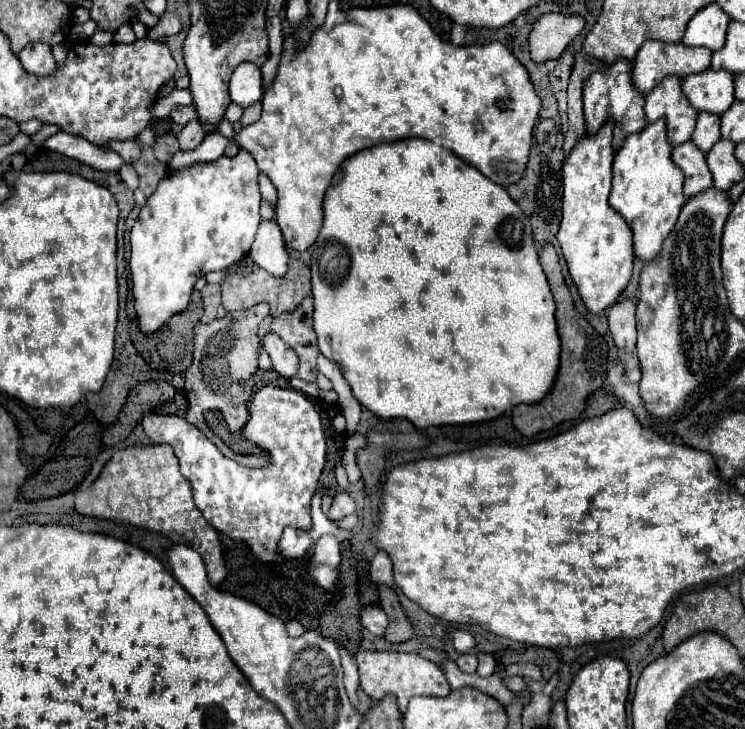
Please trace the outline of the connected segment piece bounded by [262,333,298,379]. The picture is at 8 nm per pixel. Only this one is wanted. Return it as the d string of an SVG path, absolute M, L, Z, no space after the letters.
M268 333L264 339L262 339L262 347L264 351L268 351L272 363L274 363L274 369L290 379L296 375L298 371L298 357L294 353L292 347L286 347L286 343L276 335L276 333Z

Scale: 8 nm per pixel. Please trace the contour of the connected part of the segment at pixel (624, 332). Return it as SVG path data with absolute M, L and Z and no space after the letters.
M620 299L608 309L610 333L618 349L634 351L636 347L636 303L634 299Z

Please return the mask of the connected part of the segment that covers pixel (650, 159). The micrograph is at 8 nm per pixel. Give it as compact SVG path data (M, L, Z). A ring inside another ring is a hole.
M658 119L656 123L648 123L640 133L626 137L614 157L610 205L626 219L634 231L634 253L644 263L652 261L660 253L662 241L672 231L686 201L682 195L684 173L670 159L670 151L672 145L666 135L666 121Z

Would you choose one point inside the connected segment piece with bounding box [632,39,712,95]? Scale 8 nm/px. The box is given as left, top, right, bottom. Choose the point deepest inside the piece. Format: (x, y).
(655, 60)

